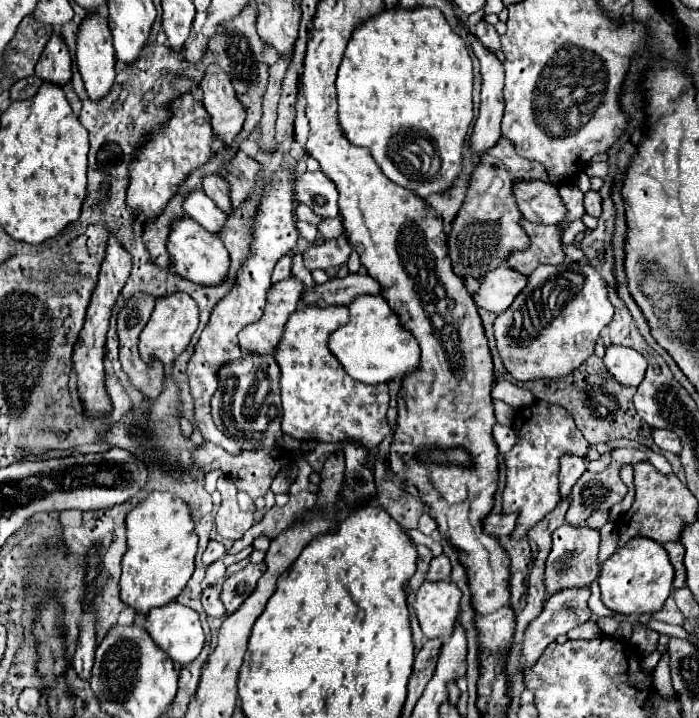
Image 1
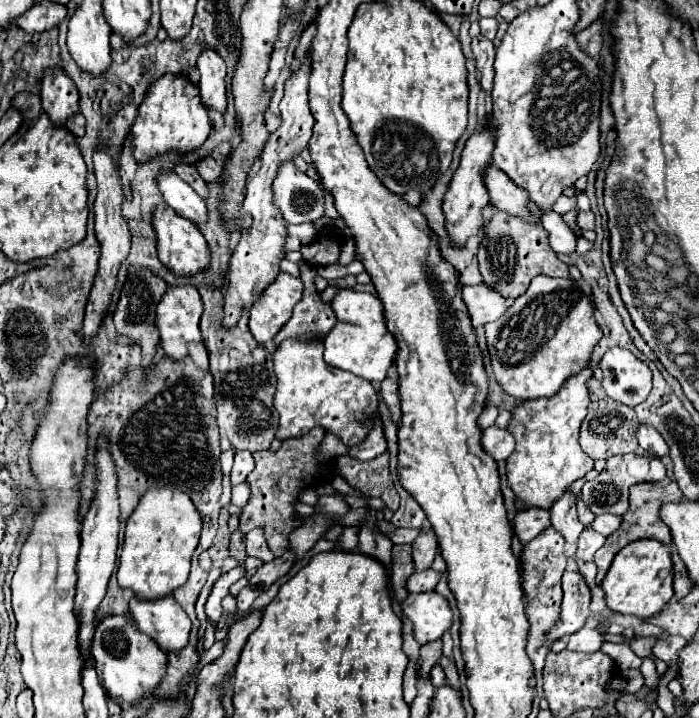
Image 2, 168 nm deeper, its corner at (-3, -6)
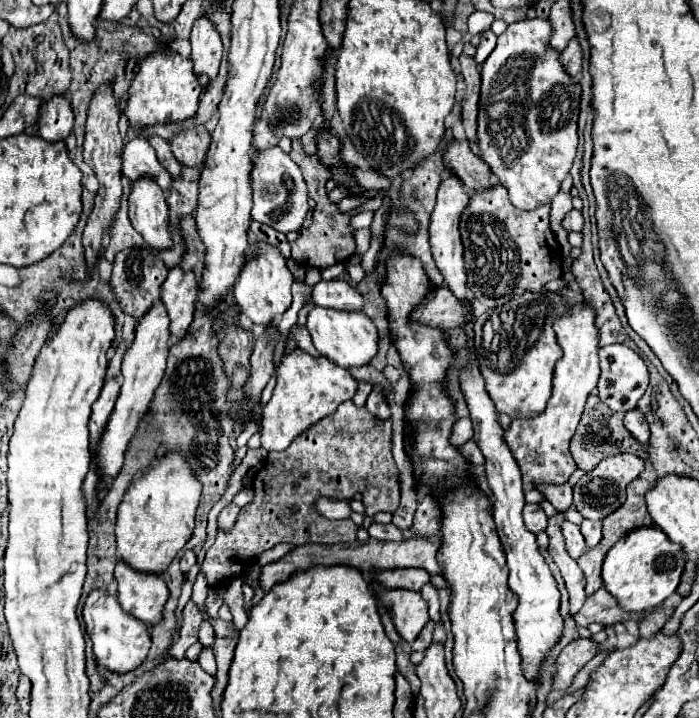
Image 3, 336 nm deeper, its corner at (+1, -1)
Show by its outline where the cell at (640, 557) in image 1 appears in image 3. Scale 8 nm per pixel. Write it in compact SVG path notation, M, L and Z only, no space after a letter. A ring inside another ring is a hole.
M658 526L636 528L628 536L620 538L620 542L616 542L616 546L606 554L602 564L602 580L604 588L616 598L622 610L646 612L660 606L670 594L676 592L682 566L682 548L670 542Z

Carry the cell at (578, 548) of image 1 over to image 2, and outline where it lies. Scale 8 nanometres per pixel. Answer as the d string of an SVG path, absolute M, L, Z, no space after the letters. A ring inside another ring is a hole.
M584 529L582 535L580 535L580 541L578 541L578 549L576 549L576 555L584 561L592 561L594 559L594 553L604 545L606 537L592 531L592 529Z

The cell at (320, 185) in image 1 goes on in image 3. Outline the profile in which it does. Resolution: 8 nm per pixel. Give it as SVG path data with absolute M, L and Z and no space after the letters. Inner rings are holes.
M282 138L278 142L278 146L266 150L266 152L254 154L254 160L252 160L252 164L254 164L254 168L252 168L252 190L254 190L252 218L288 234L292 230L298 230L306 218L306 212L310 208L308 206L308 188L302 178L302 172L288 156L290 154L290 138Z

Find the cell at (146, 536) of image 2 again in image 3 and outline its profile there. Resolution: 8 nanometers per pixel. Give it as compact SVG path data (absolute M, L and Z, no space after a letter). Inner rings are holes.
M166 454L124 494L116 518L116 554L122 554L122 560L134 570L162 574L178 550L192 538L200 490L202 484L190 474L190 468L182 462L182 454Z

